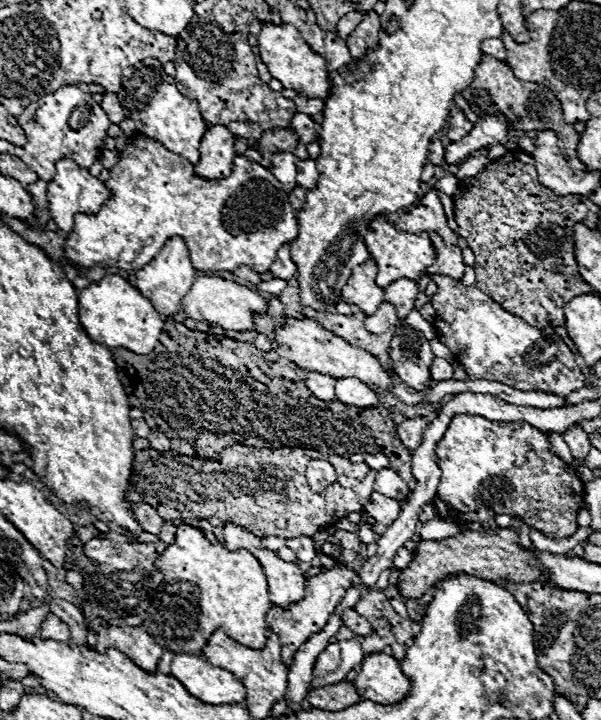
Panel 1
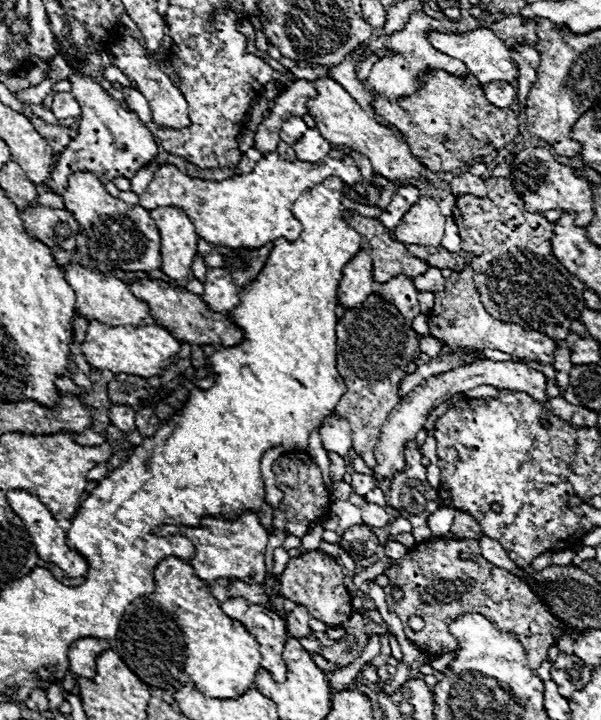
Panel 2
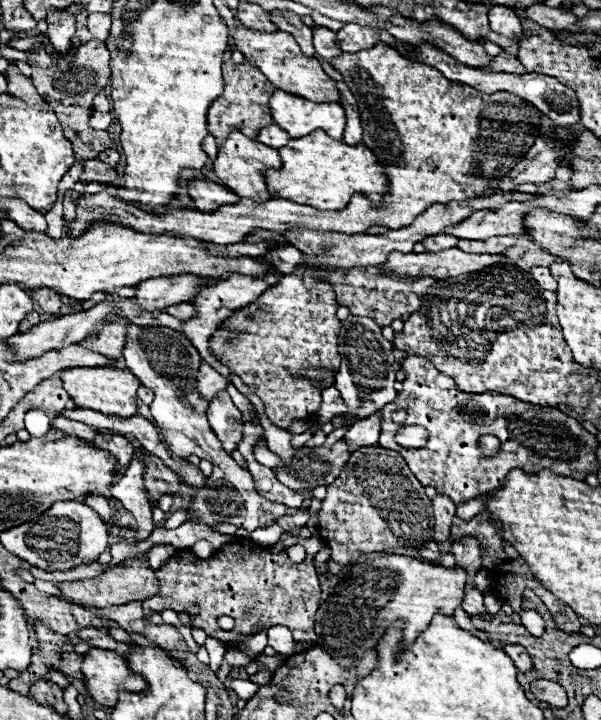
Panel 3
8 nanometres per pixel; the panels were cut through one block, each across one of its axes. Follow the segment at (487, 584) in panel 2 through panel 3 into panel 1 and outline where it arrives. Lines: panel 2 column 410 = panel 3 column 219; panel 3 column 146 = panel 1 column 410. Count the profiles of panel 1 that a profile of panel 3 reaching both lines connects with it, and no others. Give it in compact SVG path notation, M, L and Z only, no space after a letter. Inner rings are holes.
M402 598L402 602L406 604L406 608L408 608L408 616L414 620L414 622L418 622L422 616L424 616L424 600L422 598Z

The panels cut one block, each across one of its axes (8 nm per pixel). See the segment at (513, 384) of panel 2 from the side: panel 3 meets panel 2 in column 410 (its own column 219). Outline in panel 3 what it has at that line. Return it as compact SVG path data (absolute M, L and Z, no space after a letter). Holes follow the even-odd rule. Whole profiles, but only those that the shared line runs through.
M218 392L216 400L210 400L208 422L222 442L222 448L230 454L242 440L242 414L232 404L228 392Z

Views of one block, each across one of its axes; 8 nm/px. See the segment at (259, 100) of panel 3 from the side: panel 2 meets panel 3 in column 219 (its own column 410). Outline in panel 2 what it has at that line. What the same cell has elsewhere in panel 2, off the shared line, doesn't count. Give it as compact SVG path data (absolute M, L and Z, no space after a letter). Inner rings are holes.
M430 72L426 76L426 84L420 90L416 90L412 96L402 98L398 102L388 102L382 96L374 96L374 108L378 114L382 114L386 120L390 120L408 136L408 144L412 152L422 160L424 166L428 166L434 172L440 172L440 170L452 172L452 170L464 168L468 162L488 156L490 146L498 150L512 144L520 128L518 114L512 108L496 108L494 104L490 104L484 96L480 82L474 76L454 76L448 72Z

